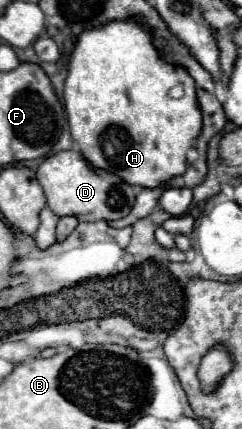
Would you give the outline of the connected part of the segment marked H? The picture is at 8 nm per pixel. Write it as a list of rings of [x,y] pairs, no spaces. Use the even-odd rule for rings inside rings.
[[[112,20],[112,24],[90,28],[76,40],[64,82],[64,106],[72,138],[92,166],[104,168],[132,186],[154,188],[172,176],[184,174],[186,152],[194,146],[194,140],[200,134],[202,116],[194,84],[192,76],[188,76],[182,66],[162,58],[160,50],[154,46],[152,32],[148,32],[140,20]],[[180,84],[182,94],[174,94]]]

